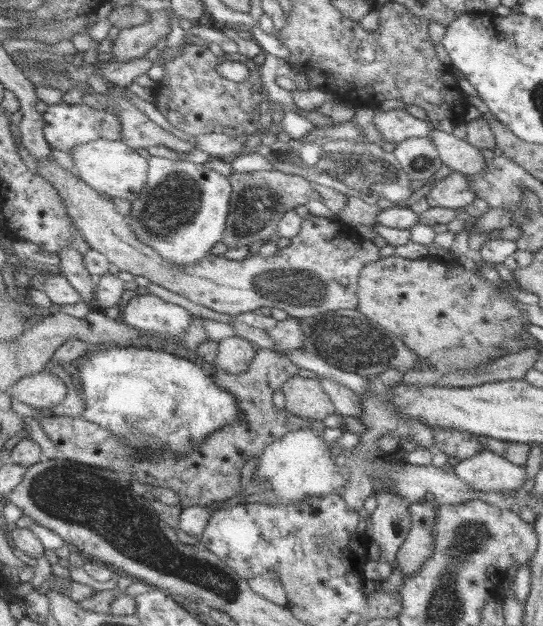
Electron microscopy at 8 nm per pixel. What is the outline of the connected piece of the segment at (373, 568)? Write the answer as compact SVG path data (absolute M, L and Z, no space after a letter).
M377 488L378 507L372 514L372 523L374 535L371 540L379 545L381 550L381 559L375 562L370 560L365 565L365 577L374 583L383 583L393 575L393 569L397 568L397 553L401 551L403 543L409 539L409 533L413 529L413 515L409 509L409 501L403 499L399 493L393 493L389 489Z

